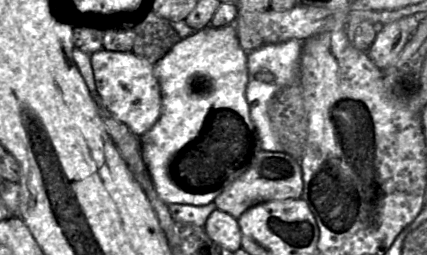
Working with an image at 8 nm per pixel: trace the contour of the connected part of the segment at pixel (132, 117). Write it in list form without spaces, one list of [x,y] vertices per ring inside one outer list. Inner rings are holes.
[[[100,49],[91,55],[96,90],[105,108],[138,137],[147,132],[158,120],[161,113],[161,90],[154,75],[154,65],[133,52],[115,52]]]

